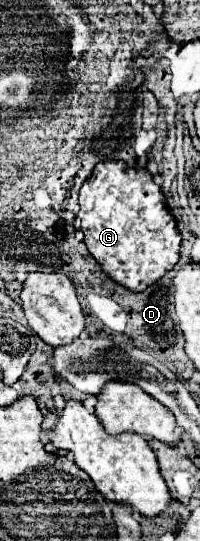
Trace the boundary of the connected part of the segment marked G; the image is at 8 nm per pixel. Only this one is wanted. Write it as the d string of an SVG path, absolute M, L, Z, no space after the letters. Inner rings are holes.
M107 160L99 162L91 176L85 180L79 192L79 218L81 218L81 230L85 234L85 244L91 256L101 264L103 272L107 272L115 282L121 286L143 292L147 286L157 282L165 272L169 272L177 260L179 260L179 248L181 248L181 232L177 230L175 218L171 216L165 196L155 184L153 176L147 170L131 168L121 160Z

